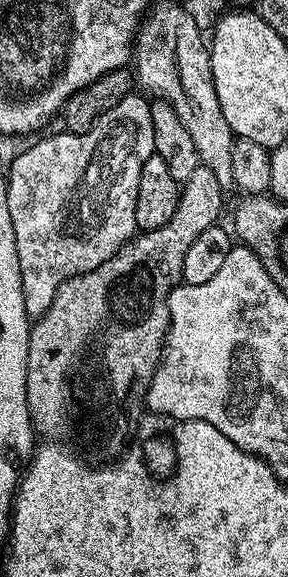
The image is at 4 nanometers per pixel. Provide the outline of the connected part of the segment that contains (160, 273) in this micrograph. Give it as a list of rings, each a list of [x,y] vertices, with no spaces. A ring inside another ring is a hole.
[[[199,166],[194,169],[192,176],[187,182],[181,183],[176,212],[172,212],[172,220],[155,230],[143,230],[137,236],[130,239],[126,245],[119,248],[104,264],[92,268],[83,274],[77,274],[69,278],[56,292],[48,312],[44,312],[41,318],[37,319],[30,327],[30,339],[28,340],[28,372],[26,373],[26,399],[28,400],[28,412],[30,413],[30,423],[33,424],[35,431],[39,435],[43,434],[43,439],[53,440],[59,444],[69,444],[77,448],[83,455],[89,456],[94,460],[114,460],[127,449],[128,430],[126,434],[126,401],[130,398],[130,393],[134,390],[134,381],[143,374],[149,375],[157,370],[159,361],[164,349],[166,332],[170,329],[170,309],[167,300],[170,299],[170,293],[174,287],[179,285],[182,269],[184,268],[184,256],[188,256],[188,248],[192,248],[192,240],[204,232],[204,228],[215,225],[222,214],[222,194],[224,187],[220,180],[212,173],[212,168]]]

